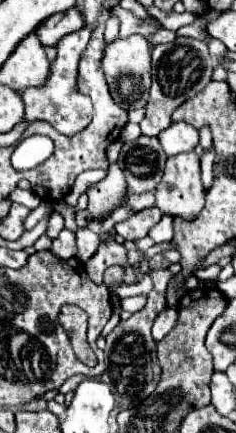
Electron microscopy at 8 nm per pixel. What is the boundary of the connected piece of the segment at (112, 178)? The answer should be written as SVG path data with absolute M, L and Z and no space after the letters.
M112 163L106 179L102 179L86 189L86 195L90 199L88 211L90 211L92 219L104 221L120 205L124 193L126 193L124 173L116 163Z

